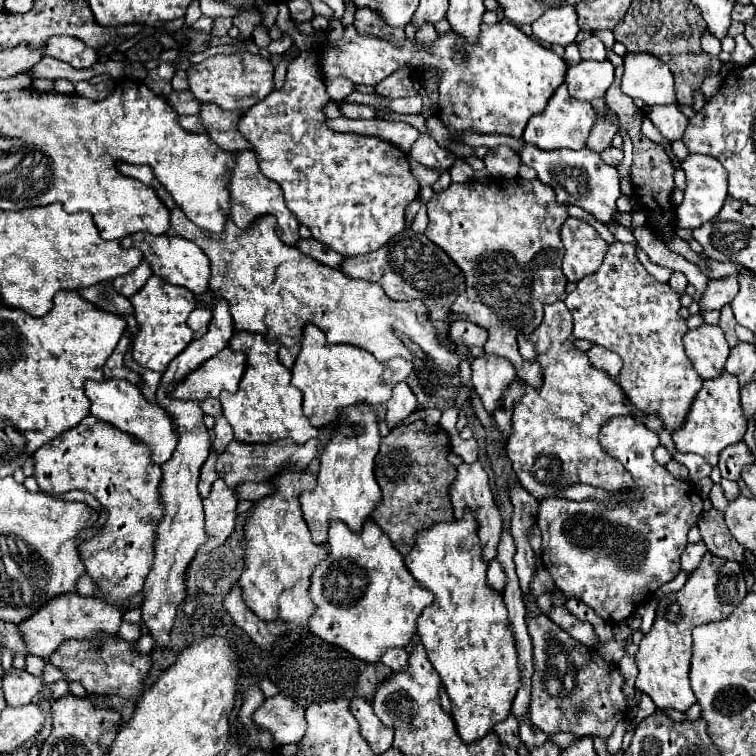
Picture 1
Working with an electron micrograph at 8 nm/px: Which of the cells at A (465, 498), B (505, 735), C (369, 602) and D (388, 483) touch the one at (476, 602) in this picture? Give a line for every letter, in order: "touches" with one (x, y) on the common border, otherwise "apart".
A: touches (477, 531)
B: touches (501, 721)
C: touches (422, 587)
D: touches (424, 529)

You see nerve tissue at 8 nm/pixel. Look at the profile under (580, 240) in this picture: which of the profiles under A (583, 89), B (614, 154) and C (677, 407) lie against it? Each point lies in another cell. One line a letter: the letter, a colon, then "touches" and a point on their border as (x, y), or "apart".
A: apart
B: apart
C: touches (597, 269)

